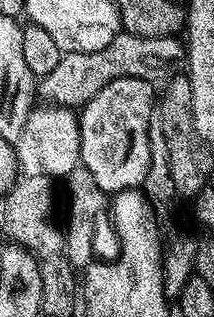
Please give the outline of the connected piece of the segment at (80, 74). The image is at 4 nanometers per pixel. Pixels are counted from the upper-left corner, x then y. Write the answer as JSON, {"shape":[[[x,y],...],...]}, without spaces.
{"shape":[[[122,32],[107,47],[103,47],[103,51],[95,51],[94,53],[67,53],[60,59],[59,63],[53,70],[51,75],[40,78],[39,93],[41,89],[41,101],[51,105],[64,105],[66,107],[80,107],[91,100],[99,91],[103,91],[103,87],[107,83],[111,83],[115,79],[123,79],[124,77],[134,77],[135,79],[143,79],[150,83],[160,82],[162,79],[168,78],[174,72],[173,69],[177,64],[182,64],[183,58],[186,56],[187,49],[184,44],[177,42],[176,36],[171,37],[137,37],[134,33]]]}

